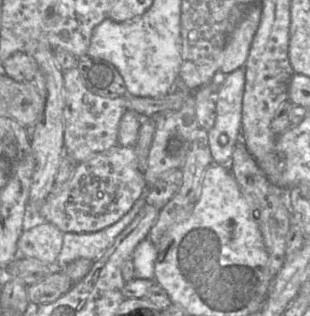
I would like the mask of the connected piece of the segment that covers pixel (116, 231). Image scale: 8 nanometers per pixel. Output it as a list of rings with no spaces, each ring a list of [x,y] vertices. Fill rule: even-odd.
[[[145,194],[135,202],[131,210],[118,222],[100,231],[93,233],[64,233],[62,249],[56,264],[61,268],[79,258],[87,258],[92,261],[99,259],[146,204]]]

